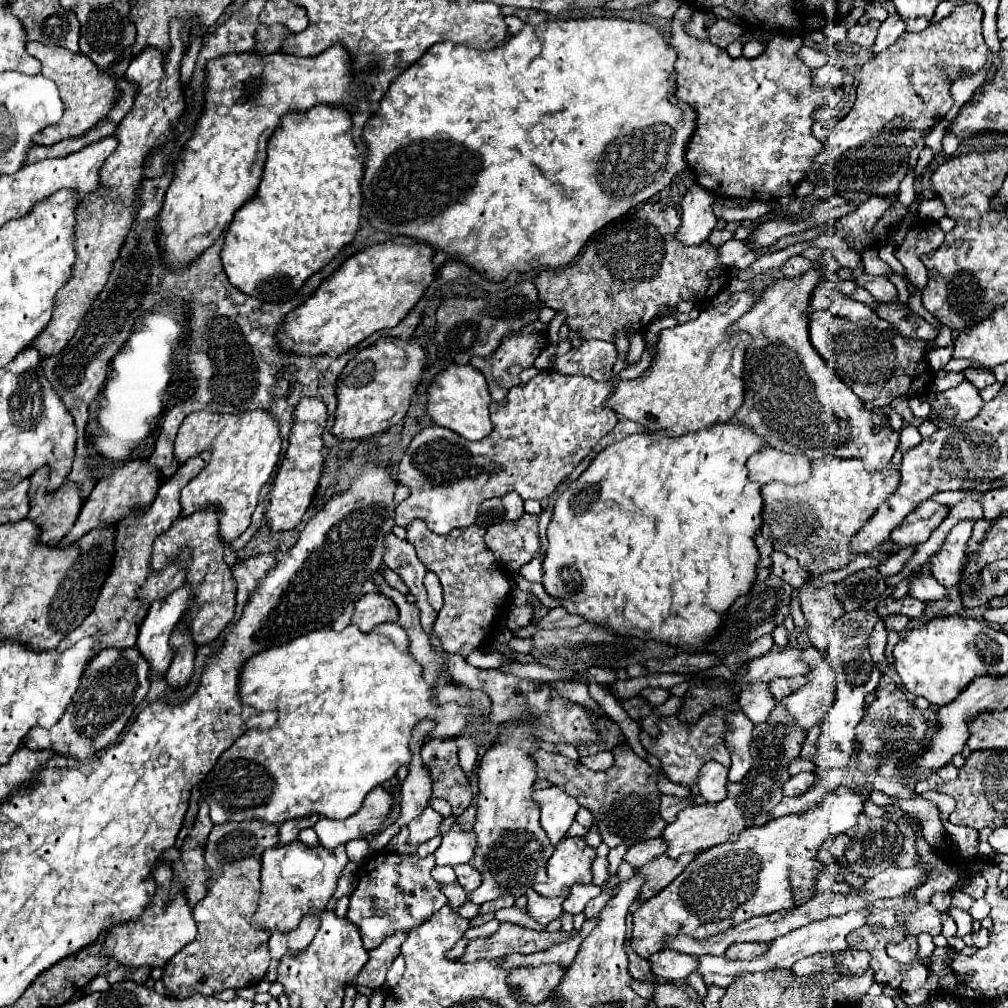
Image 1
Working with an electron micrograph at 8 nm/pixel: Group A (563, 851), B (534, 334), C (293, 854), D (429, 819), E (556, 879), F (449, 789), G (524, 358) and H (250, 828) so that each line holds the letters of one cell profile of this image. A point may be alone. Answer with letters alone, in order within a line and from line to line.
A E
B G
C
D
F
H

